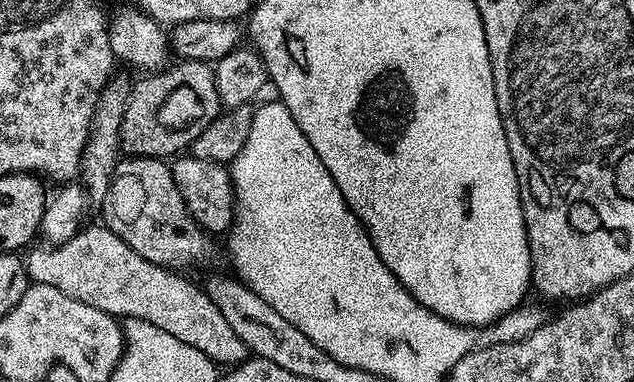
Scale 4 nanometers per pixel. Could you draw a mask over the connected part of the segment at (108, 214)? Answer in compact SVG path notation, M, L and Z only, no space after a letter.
M126 156L118 161L100 213L108 229L152 264L182 268L206 262L214 254L211 235L194 222L180 196L180 188L176 188L170 166L161 158Z

